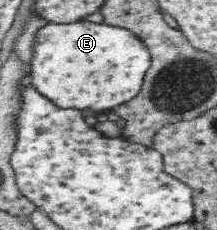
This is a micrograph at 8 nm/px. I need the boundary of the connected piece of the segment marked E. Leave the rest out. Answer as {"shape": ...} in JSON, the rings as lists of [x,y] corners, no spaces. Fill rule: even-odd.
{"shape":[[[78,21],[78,23],[50,23],[36,32],[32,56],[32,85],[52,99],[58,107],[104,111],[134,99],[144,83],[146,71],[151,69],[152,56],[147,43],[128,28],[106,23]]]}

